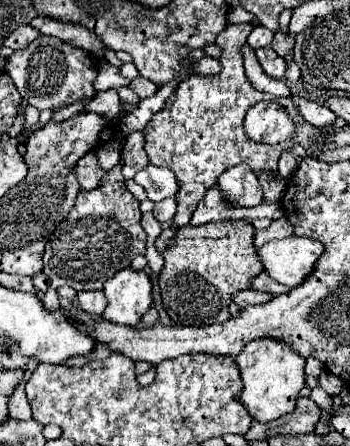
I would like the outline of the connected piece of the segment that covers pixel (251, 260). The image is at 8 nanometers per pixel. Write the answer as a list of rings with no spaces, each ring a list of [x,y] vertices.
[[[246,219],[176,229],[176,241],[164,251],[164,269],[158,279],[168,317],[178,325],[192,327],[224,323],[230,317],[228,305],[234,293],[250,289],[250,281],[264,271],[252,241],[254,227]]]

